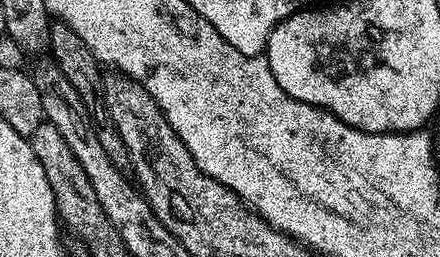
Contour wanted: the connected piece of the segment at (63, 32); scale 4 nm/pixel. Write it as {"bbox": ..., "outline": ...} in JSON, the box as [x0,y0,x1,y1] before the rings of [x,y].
{"bbox":[48,20,132,167],"outline":[[[55,20],[50,26],[48,47],[54,55],[53,64],[76,89],[83,107],[86,108],[86,114],[94,128],[95,135],[101,146],[104,147],[104,151],[107,152],[108,159],[119,167],[125,167],[128,163],[131,164],[132,158],[128,147],[124,143],[124,139],[120,137],[120,131],[114,126],[114,120],[110,117],[108,111],[108,103],[106,102],[108,85],[107,82],[102,82],[103,66],[92,55],[88,43],[84,43],[84,39],[80,39],[80,35],[76,35],[76,31],[72,31],[72,27],[68,27],[62,21]]]}

